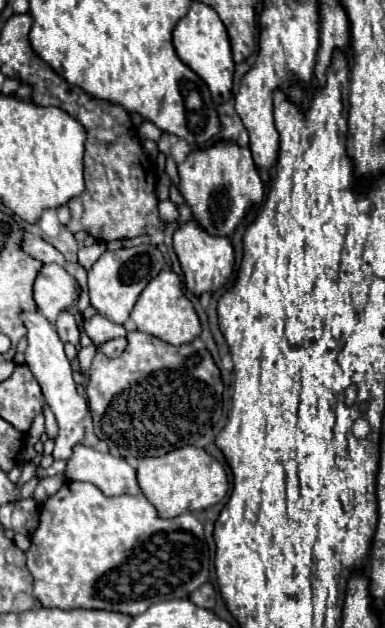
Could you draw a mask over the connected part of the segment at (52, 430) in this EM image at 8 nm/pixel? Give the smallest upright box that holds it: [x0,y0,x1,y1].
[44,407,58,439]

